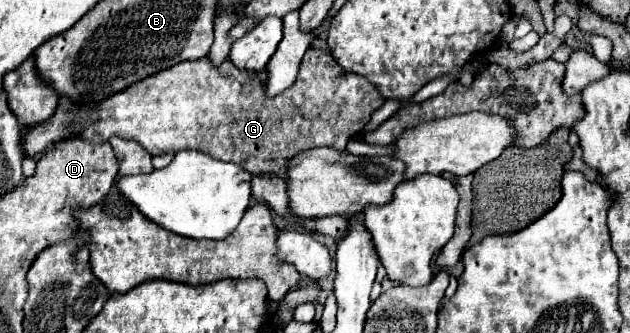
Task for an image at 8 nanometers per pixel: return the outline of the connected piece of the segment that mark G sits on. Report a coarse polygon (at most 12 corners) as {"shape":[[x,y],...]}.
{"shape":[[321,48],[265,98],[229,58],[179,62],[99,104],[59,98],[25,154],[115,134],[283,178],[383,104]]}

